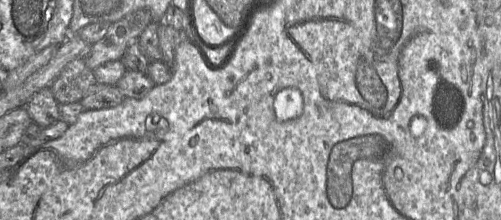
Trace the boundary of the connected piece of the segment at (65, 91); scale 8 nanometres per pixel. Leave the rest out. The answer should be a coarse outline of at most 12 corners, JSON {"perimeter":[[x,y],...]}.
{"perimeter":[[85,59],[64,67],[50,89],[61,105],[80,102],[96,83]]}

